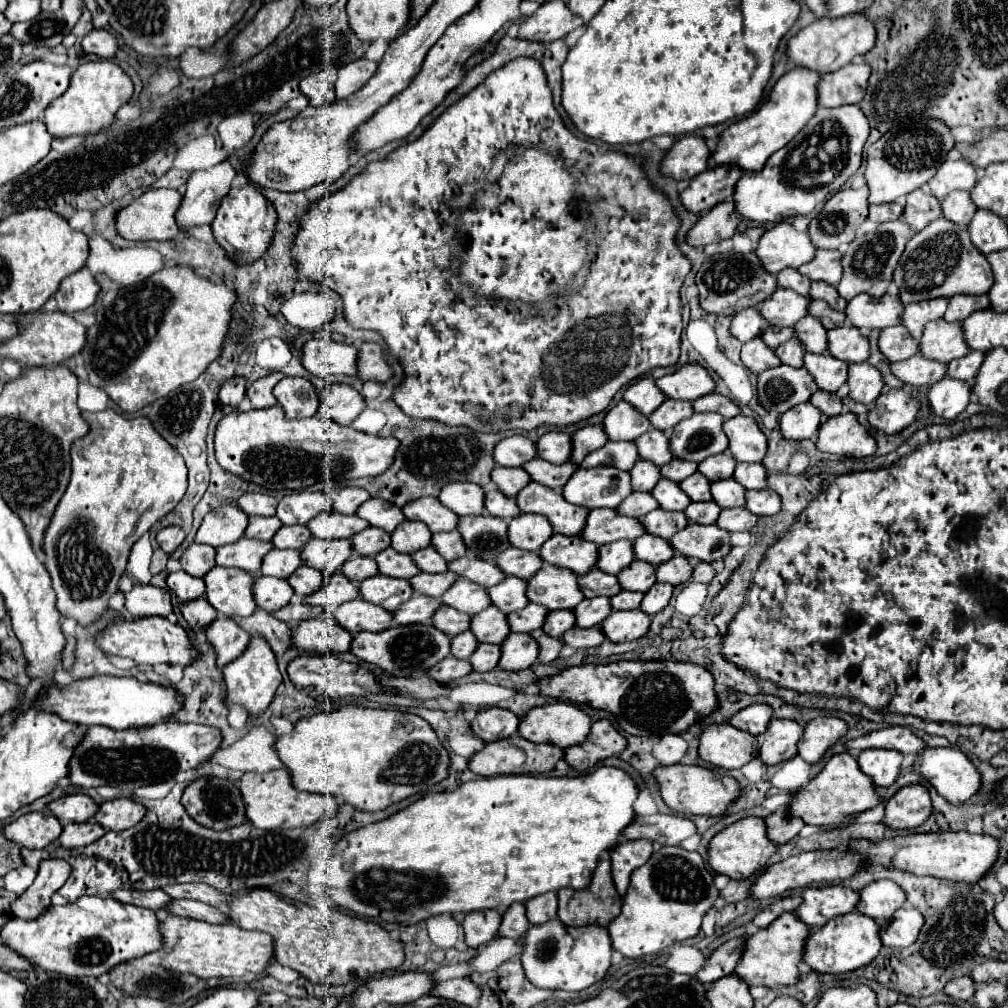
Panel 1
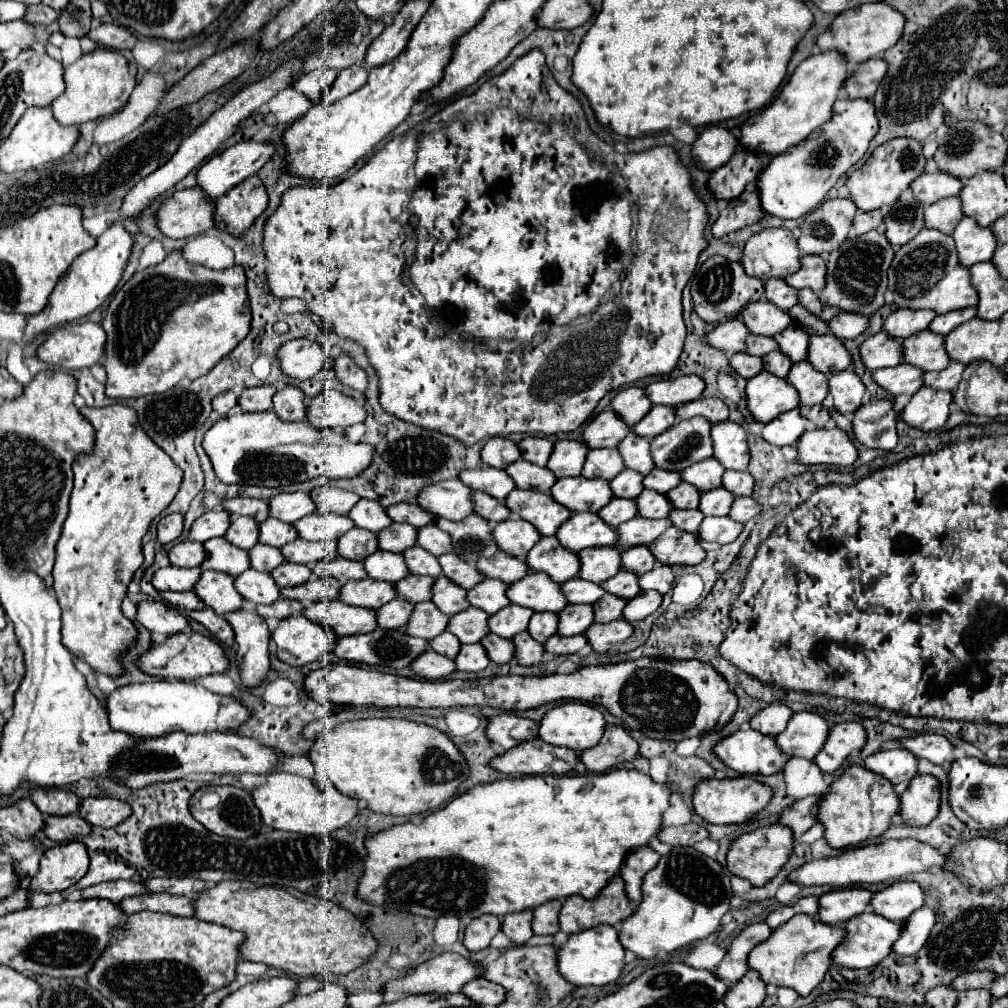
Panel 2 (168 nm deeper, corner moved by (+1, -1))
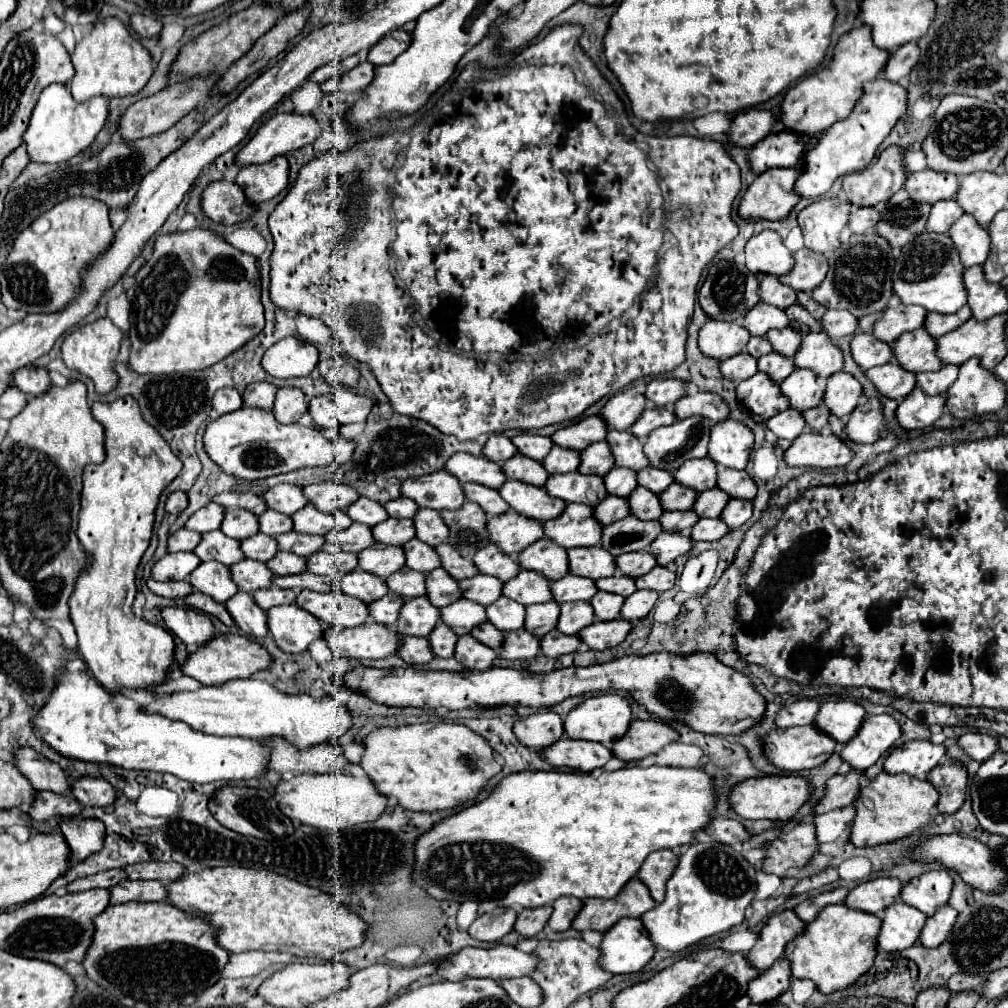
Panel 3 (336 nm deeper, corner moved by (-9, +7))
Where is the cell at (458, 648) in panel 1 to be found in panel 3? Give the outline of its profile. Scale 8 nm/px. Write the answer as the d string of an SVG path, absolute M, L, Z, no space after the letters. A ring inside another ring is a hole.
M439 624L439 628L435 628L435 632L429 634L429 644L435 656L451 658L455 652L457 636L455 632L451 632L451 628L447 628L447 624Z

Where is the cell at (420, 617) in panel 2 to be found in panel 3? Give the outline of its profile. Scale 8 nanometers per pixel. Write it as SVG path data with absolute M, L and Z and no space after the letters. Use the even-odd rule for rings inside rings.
M419 596L403 604L397 620L397 630L403 636L429 636L439 622L441 610L435 608L427 596Z

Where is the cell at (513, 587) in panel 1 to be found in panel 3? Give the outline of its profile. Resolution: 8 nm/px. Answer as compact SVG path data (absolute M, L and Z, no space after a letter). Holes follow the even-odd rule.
M477 574L473 578L461 580L459 586L467 600L473 600L483 606L493 604L503 594L503 582L495 580L495 576L487 576L487 574Z

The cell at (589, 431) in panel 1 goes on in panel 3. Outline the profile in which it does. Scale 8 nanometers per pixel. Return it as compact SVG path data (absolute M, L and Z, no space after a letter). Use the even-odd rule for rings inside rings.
M553 446L551 452L545 456L543 466L549 474L565 474L565 472L577 472L579 470L579 452L571 448L559 448Z

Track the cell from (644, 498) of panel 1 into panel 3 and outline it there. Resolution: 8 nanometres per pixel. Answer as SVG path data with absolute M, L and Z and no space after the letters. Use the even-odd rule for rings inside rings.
M607 496L593 510L595 510L595 518L603 526L613 524L615 520L621 520L623 516L629 516L631 514L631 508L627 508L627 498L619 498L619 496Z

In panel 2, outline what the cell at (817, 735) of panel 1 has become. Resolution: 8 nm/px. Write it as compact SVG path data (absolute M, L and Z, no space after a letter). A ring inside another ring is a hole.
M843 722L835 724L833 732L829 732L829 740L825 742L825 748L815 756L815 764L823 772L837 772L847 764L847 758L853 752L863 750L867 744L867 732L859 722Z

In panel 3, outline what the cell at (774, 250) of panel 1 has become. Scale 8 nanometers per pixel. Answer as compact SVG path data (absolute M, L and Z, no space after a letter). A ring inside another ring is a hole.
M763 230L761 234L755 234L747 246L747 268L755 274L787 274L795 260L791 250L783 244L783 238L775 230Z

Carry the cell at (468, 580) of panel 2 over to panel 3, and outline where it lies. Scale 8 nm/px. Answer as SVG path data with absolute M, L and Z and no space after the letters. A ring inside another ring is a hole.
M439 544L435 550L437 550L437 554L441 556L443 568L445 568L455 580L465 580L465 578L471 578L471 576L479 574L479 570L475 568L475 564L473 564L471 560L465 560L451 544Z

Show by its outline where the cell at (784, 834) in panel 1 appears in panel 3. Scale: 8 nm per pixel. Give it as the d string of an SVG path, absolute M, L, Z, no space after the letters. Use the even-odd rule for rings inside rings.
M849 772L849 774L839 774L827 780L825 796L815 804L815 816L835 810L835 808L845 808L851 806L859 794L859 774Z

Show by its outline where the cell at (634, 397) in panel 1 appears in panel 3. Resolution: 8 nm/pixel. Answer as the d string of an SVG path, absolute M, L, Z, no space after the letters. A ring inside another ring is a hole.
M627 388L607 400L607 404L601 410L601 416L605 418L611 430L629 430L641 416L645 406L647 398L635 388Z

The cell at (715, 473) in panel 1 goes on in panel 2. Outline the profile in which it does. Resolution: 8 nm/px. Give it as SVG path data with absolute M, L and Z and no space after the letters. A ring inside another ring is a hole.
M709 458L709 460L703 460L701 464L693 464L693 466L685 468L681 472L681 480L695 486L701 492L707 492L707 490L721 486L723 472L725 470L721 468L721 464L717 464L717 460L713 460L713 458Z

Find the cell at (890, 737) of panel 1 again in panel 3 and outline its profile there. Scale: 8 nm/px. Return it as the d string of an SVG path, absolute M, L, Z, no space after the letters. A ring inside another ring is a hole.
M963 734L957 736L957 744L965 754L977 762L983 762L993 752L997 752L997 738L987 734Z

